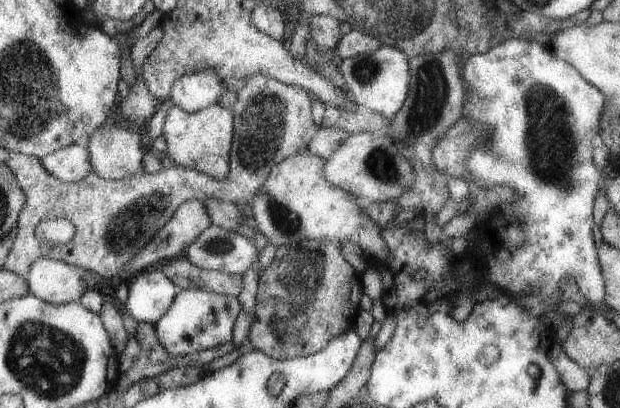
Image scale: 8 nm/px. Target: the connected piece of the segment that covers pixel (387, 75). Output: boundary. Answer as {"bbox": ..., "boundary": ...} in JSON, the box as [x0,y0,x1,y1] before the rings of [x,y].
{"bbox":[337,45,411,122],"boundary":[[[381,45],[375,52],[342,59],[337,68],[337,76],[340,76],[342,86],[359,107],[383,116],[385,122],[392,120],[393,116],[401,110],[411,84],[409,59],[400,49],[387,45]]]}

